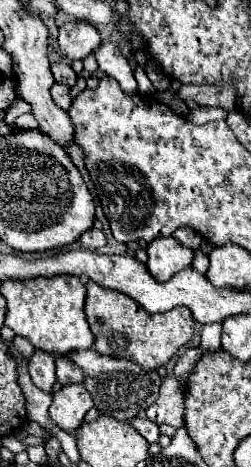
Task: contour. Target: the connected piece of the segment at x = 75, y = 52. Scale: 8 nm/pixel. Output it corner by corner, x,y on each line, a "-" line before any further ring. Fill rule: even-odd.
69,20
59,26
57,42
59,42
59,50
65,58
83,60
101,44
101,34
89,22

